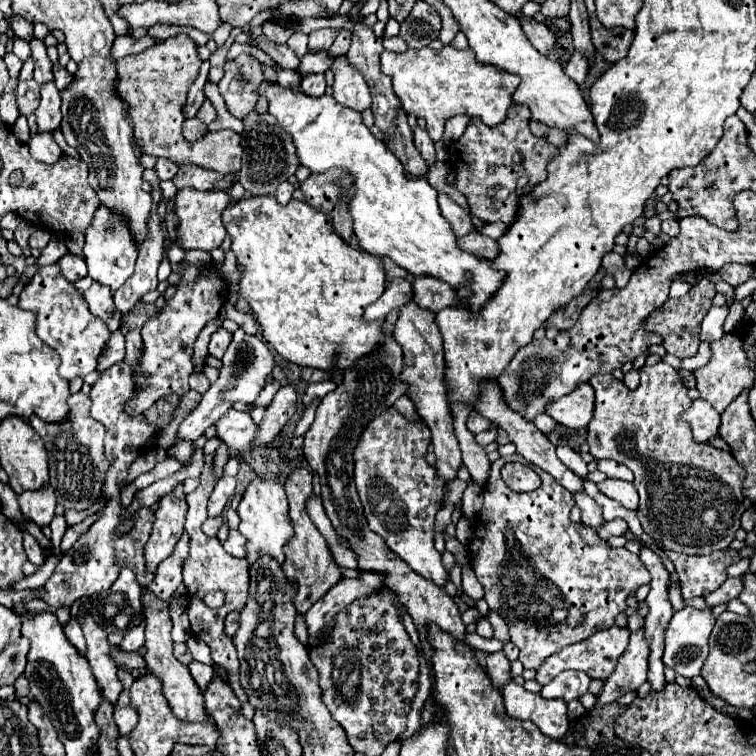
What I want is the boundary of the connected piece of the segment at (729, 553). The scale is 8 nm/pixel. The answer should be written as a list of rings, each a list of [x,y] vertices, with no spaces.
[[[725,548],[709,556],[685,556],[679,552],[667,552],[667,556],[675,564],[685,600],[707,596],[717,590],[727,578],[727,568],[741,560],[741,552],[733,548]]]

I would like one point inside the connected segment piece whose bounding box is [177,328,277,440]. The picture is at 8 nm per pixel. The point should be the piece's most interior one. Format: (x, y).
(248, 363)

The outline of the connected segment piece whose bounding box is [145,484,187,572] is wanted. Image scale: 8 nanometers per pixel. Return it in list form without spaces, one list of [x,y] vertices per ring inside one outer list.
[[[179,484],[173,492],[159,500],[159,510],[155,512],[157,520],[153,524],[153,532],[149,542],[145,544],[145,560],[147,570],[157,572],[157,566],[169,552],[173,552],[175,544],[183,534],[185,514],[187,514],[187,494],[183,492],[183,484]]]

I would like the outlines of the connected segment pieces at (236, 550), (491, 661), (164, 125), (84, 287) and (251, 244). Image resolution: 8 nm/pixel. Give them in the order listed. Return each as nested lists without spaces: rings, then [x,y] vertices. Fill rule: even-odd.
[[[229,530],[229,538],[227,542],[223,544],[223,548],[231,554],[231,556],[237,556],[237,558],[245,558],[245,546],[247,546],[247,540],[245,536],[241,536],[239,530]]]
[[[503,652],[487,654],[485,672],[497,690],[501,690],[505,684],[511,682],[511,662]]]
[[[181,34],[163,40],[137,56],[133,54],[117,60],[115,90],[129,110],[129,118],[135,126],[135,144],[141,152],[167,158],[177,166],[191,164],[215,170],[219,174],[237,172],[241,168],[241,134],[233,130],[217,130],[207,132],[195,142],[189,142],[183,136],[183,106],[187,102],[187,92],[199,74],[199,66],[201,60],[197,56],[195,42]]]
[[[89,276],[85,278],[79,278],[75,282],[75,288],[85,296],[87,304],[89,304],[89,310],[99,316],[107,328],[113,332],[119,328],[121,324],[121,314],[117,312],[115,304],[113,304],[113,296],[109,292],[109,288],[105,288],[103,284],[97,284],[95,280],[89,280]]]
[[[245,196],[239,202],[231,202],[225,210],[223,210],[223,224],[227,228],[227,234],[231,236],[231,252],[237,258],[237,270],[241,272],[239,278],[239,296],[245,298],[249,302],[249,306],[253,308],[255,320],[261,326],[261,334],[263,338],[289,362],[297,364],[297,366],[311,366],[311,368],[321,368],[321,370],[329,370],[333,366],[337,366],[339,370],[347,370],[355,364],[357,358],[369,354],[379,342],[381,342],[381,334],[383,334],[383,322],[365,322],[363,320],[363,310],[375,302],[383,290],[385,290],[385,270],[383,270],[383,262],[381,258],[365,252],[365,250],[355,250],[349,244],[345,244],[341,238],[335,236],[331,222],[325,214],[309,208],[305,202],[299,200],[291,200],[289,204],[281,206],[275,196]]]

